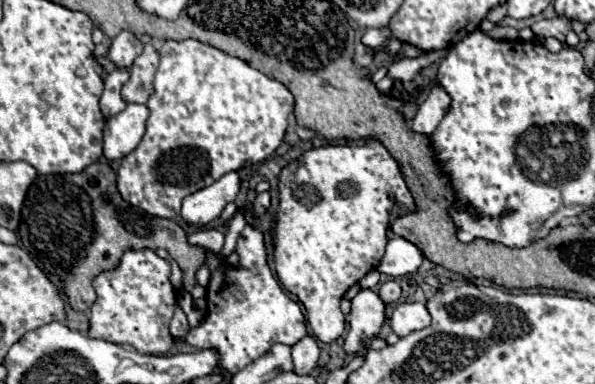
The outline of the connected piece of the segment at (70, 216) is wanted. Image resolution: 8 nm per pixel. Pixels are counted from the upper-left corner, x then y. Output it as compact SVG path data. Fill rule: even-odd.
M100 161L76 175L38 175L22 205L18 237L26 251L40 259L40 269L56 283L70 307L80 313L90 311L96 301L96 291L92 287L94 277L102 271L116 269L120 257L130 249L156 251L166 247L182 269L186 291L192 291L196 285L194 275L204 263L204 249L190 245L184 229L176 221L154 217L128 205L118 193L114 169Z

